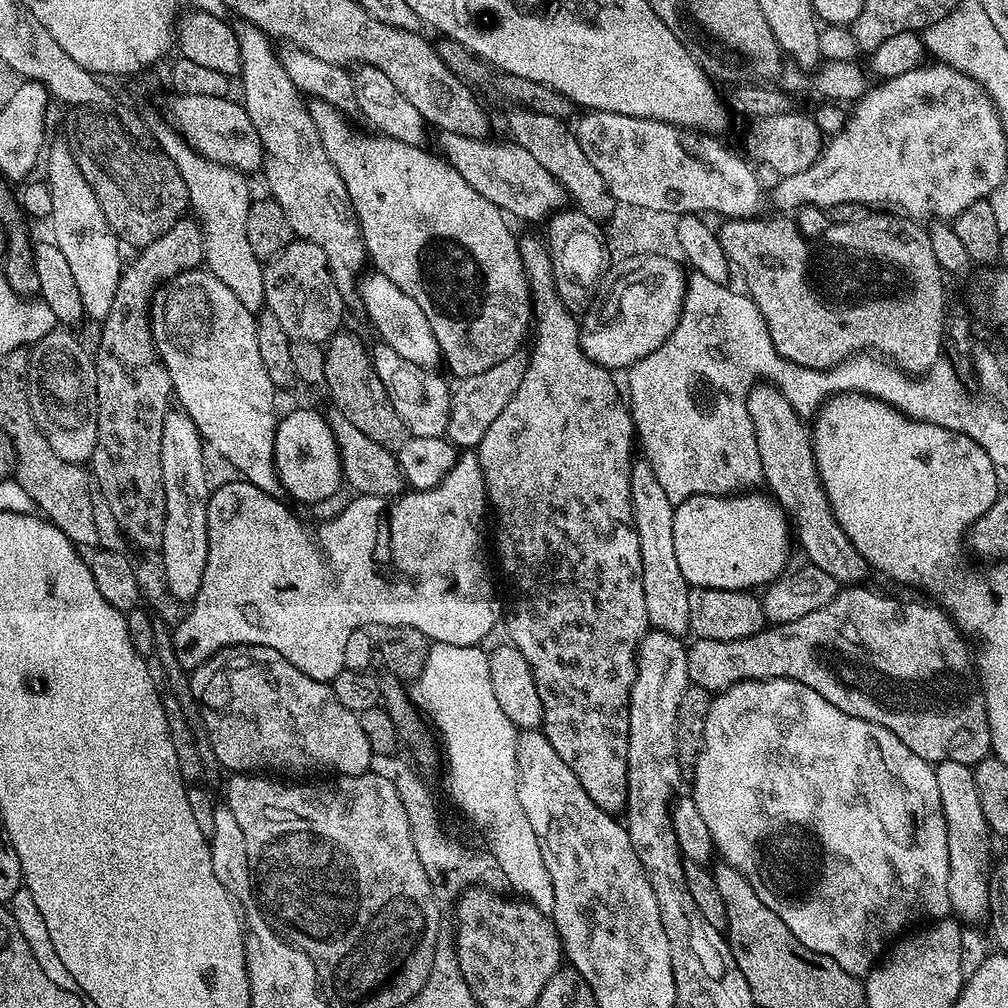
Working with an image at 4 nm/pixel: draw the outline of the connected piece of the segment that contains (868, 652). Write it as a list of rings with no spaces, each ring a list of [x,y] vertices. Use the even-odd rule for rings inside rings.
[[[841,587],[826,606],[797,618],[795,622],[765,627],[764,631],[753,636],[737,640],[693,639],[693,644],[687,645],[689,681],[715,694],[743,680],[790,678],[802,682],[802,686],[810,686],[810,690],[818,690],[830,706],[838,706],[838,710],[846,714],[860,716],[890,730],[910,751],[918,754],[918,758],[933,766],[943,760],[969,766],[985,760],[992,751],[990,722],[986,718],[986,702],[980,691],[974,652],[968,649],[969,641],[943,607],[935,603],[907,604],[904,600],[891,600],[864,587]],[[852,664],[868,671],[856,676],[857,682],[865,688],[861,696],[856,696],[852,689]],[[884,676],[904,684],[905,692],[898,693],[896,700],[883,700]]]

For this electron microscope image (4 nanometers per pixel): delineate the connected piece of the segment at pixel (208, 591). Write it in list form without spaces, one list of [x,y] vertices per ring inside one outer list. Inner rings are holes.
[[[472,450],[457,455],[456,464],[432,489],[408,490],[391,499],[362,495],[357,495],[355,499],[348,503],[329,524],[321,526],[319,544],[315,534],[283,504],[283,499],[258,490],[258,486],[254,486],[243,478],[229,479],[226,484],[217,487],[208,498],[208,553],[206,570],[202,574],[202,586],[198,586],[198,594],[196,599],[191,601],[189,608],[192,609],[185,614],[184,621],[177,628],[171,629],[174,658],[178,658],[178,666],[191,670],[224,648],[235,644],[253,644],[278,650],[278,654],[282,654],[282,658],[286,658],[290,666],[298,666],[298,670],[302,674],[310,674],[310,678],[331,682],[345,668],[342,653],[346,650],[346,638],[349,631],[361,626],[373,626],[372,624],[414,626],[414,630],[422,630],[422,634],[426,634],[430,642],[438,644],[483,645],[485,643],[483,640],[491,634],[492,627],[496,624],[496,588],[492,585],[491,574],[488,573],[488,560],[480,549],[480,527],[484,524],[486,493],[479,455]],[[348,560],[352,560],[352,572],[344,572],[348,568]]]

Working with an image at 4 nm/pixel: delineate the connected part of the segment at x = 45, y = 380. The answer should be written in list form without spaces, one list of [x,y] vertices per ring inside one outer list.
[[[57,330],[46,334],[37,344],[31,345],[28,357],[28,397],[34,422],[42,430],[50,450],[71,464],[87,465],[94,454],[98,442],[98,378],[96,362],[91,351],[88,352],[71,336],[71,331]]]

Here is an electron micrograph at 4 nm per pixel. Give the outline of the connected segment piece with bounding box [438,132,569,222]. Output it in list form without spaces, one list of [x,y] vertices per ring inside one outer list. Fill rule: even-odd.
[[[440,132],[439,155],[447,160],[451,168],[470,182],[486,202],[494,202],[500,211],[509,217],[517,216],[520,220],[547,221],[553,213],[559,212],[569,203],[568,191],[562,187],[530,154],[522,150],[515,142],[503,144],[493,138],[470,138],[462,134]]]

